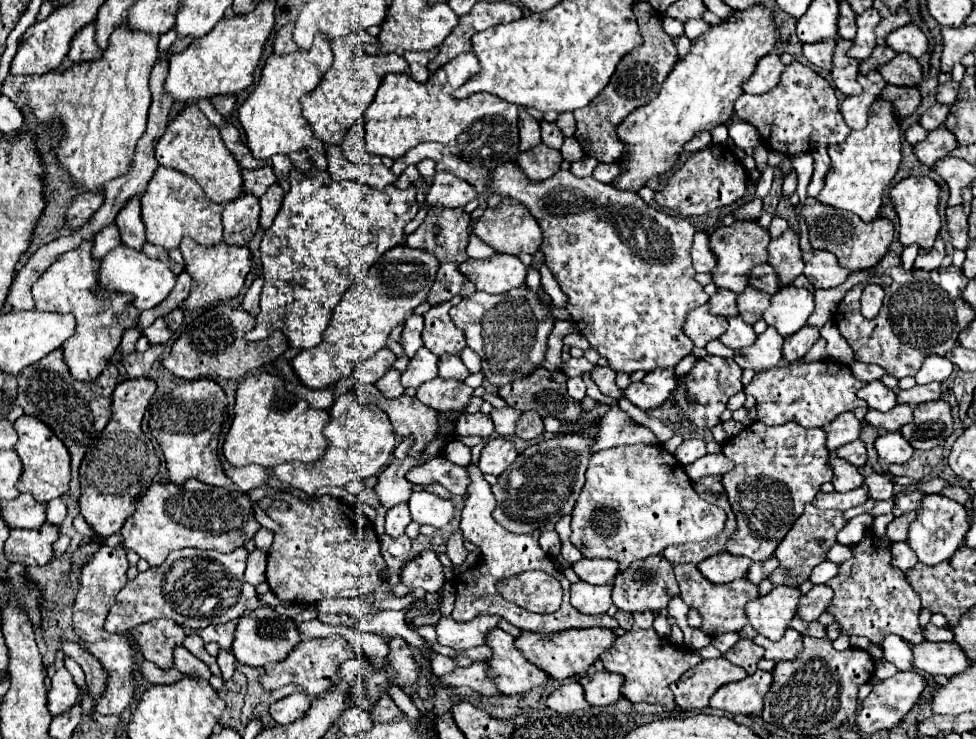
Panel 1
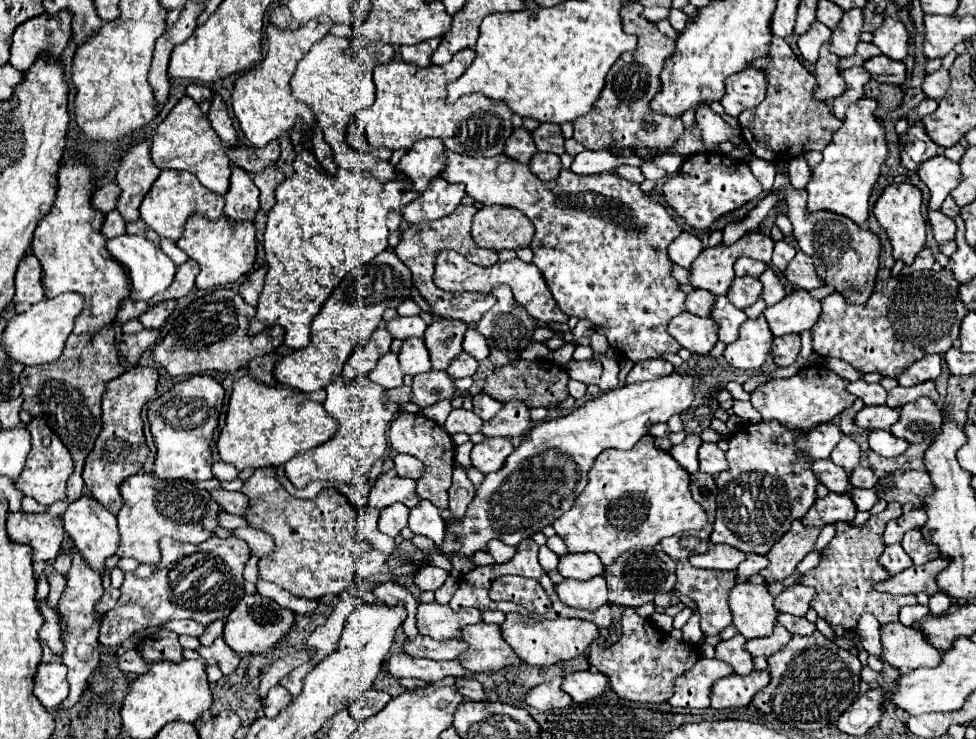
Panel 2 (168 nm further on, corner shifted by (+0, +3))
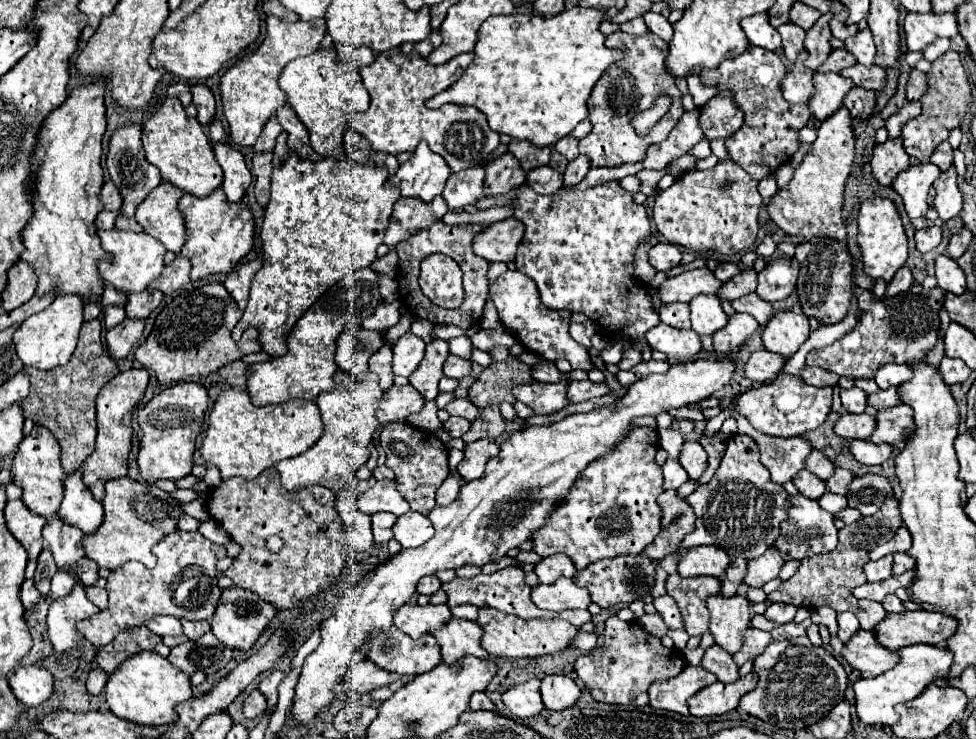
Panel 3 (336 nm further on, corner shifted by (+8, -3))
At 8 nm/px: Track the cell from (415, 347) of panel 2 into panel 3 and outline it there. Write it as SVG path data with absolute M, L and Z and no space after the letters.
M410 331L404 333L392 349L394 351L394 361L392 361L394 375L410 377L418 369L418 363L424 357L424 349L426 349L426 343L420 337L416 337Z

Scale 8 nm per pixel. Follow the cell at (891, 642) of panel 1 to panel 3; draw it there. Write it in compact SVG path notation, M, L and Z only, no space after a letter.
M840 613L838 615L838 637L846 643L846 639L852 639L852 635L860 629L860 623L856 615L852 613Z

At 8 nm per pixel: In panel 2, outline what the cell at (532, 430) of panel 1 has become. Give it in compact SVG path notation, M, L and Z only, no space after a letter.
M508 401L500 413L496 413L490 421L482 423L480 433L484 437L522 437L532 427L528 407L522 401Z

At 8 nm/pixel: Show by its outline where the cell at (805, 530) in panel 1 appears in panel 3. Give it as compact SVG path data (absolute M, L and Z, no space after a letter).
M770 547L758 559L748 561L748 573L744 577L744 583L748 583L750 587L764 587L768 581L778 577L784 563L786 561L780 559L780 553L776 551L776 547Z

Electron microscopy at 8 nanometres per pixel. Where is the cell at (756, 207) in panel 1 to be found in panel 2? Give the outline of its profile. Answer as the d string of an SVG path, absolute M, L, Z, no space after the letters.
M788 185L780 193L770 193L752 209L752 213L746 219L742 219L740 223L726 225L724 235L722 235L722 243L732 245L742 235L754 231L754 227L758 227L760 221L766 217L766 207L772 207L778 197L784 197L788 203L788 219L794 225L794 239L798 241L798 247L802 249L802 253L808 253L812 257L814 267L816 267L816 275L824 281L824 285L830 285L836 293L850 291L852 295L844 295L848 303L864 305L868 301L868 297L872 295L874 285L876 285L880 239L874 233L870 233L868 229L862 229L856 223L848 221L848 217L840 217L840 215L828 213L828 211L808 213L804 209L804 189L796 191L792 185Z

